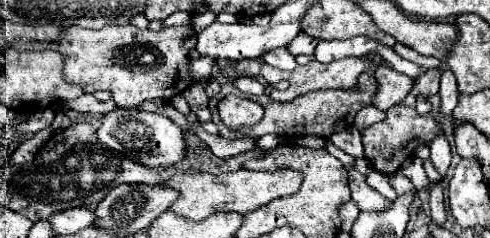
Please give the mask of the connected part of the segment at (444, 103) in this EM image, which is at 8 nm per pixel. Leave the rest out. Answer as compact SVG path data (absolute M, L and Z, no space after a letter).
M445 68L441 76L443 78L440 80L440 110L443 114L449 114L449 112L453 112L453 108L457 106L457 100L459 100L457 80L449 68Z

